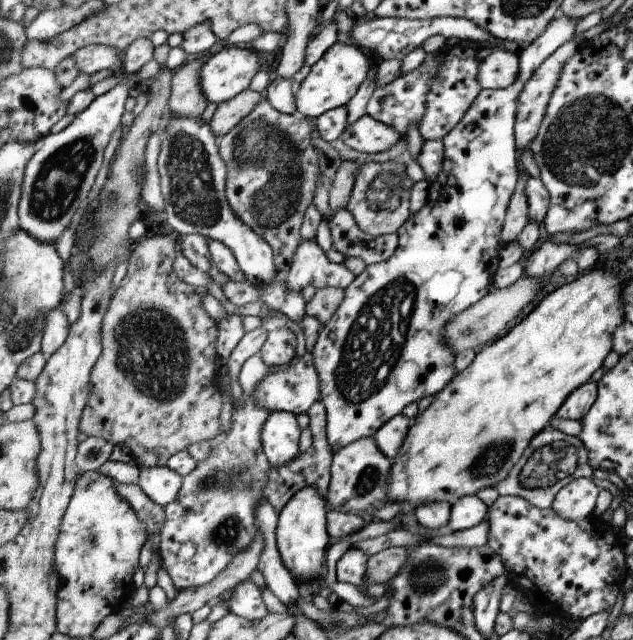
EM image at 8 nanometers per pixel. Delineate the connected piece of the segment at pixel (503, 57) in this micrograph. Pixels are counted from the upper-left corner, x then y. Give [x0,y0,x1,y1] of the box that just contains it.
[479,49,520,89]

